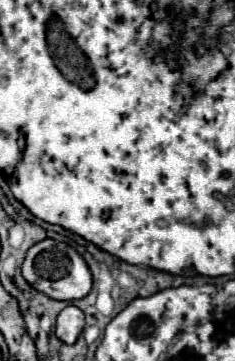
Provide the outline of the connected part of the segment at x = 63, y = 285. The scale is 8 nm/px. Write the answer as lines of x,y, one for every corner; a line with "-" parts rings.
43,240
33,244
27,250
27,256
21,266
23,278
39,292
47,294
53,300
79,300
85,298
91,290
91,272
83,260
71,246
57,240

